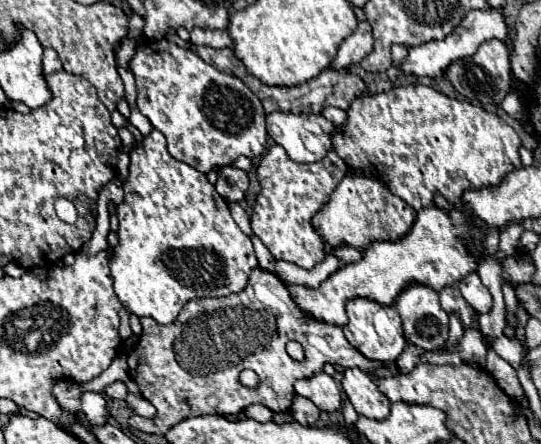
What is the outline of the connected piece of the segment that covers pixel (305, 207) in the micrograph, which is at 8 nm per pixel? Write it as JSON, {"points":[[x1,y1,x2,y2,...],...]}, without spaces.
{"points":[[273,145,263,155,257,167,261,193,253,207,251,229,265,243,265,247,271,251,275,259,285,259,303,269,311,269,315,263,325,259,327,249,319,235,311,231,309,219,315,211,319,211,323,203,327,203,343,171,347,171,347,165,333,151,329,151,317,163,295,163,293,159,289,159,281,145]]}

